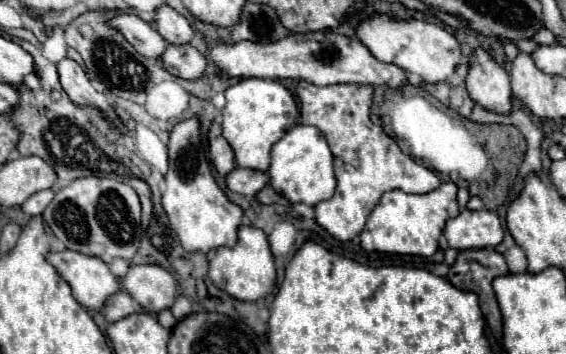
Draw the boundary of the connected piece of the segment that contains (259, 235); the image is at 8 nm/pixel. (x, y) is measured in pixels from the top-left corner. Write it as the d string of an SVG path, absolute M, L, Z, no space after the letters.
M241 225L237 231L237 243L233 247L215 249L213 259L209 261L209 277L219 289L241 301L257 301L271 293L275 287L275 263L267 235L253 225Z

